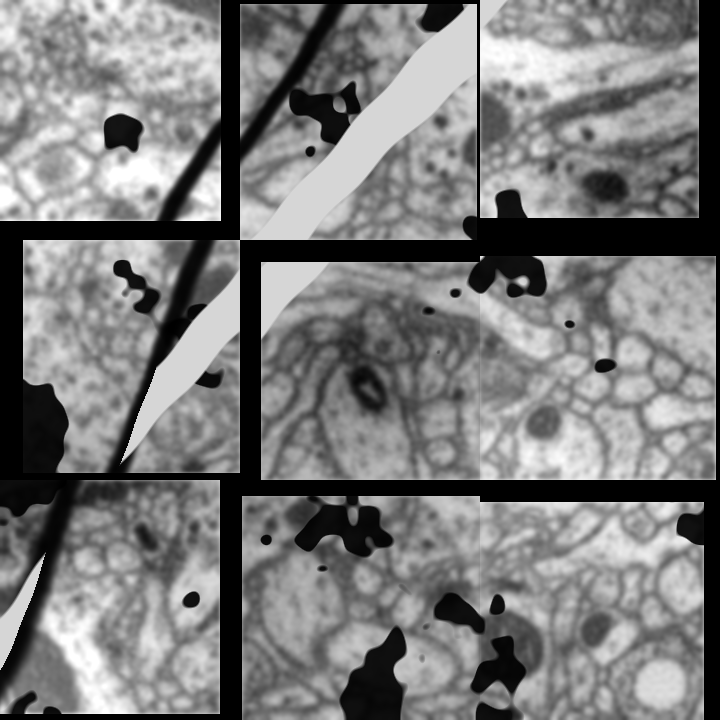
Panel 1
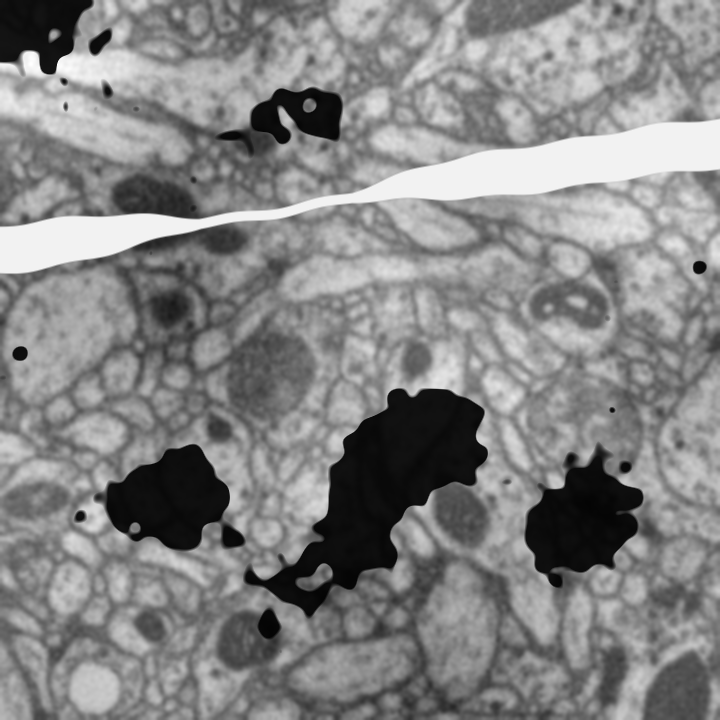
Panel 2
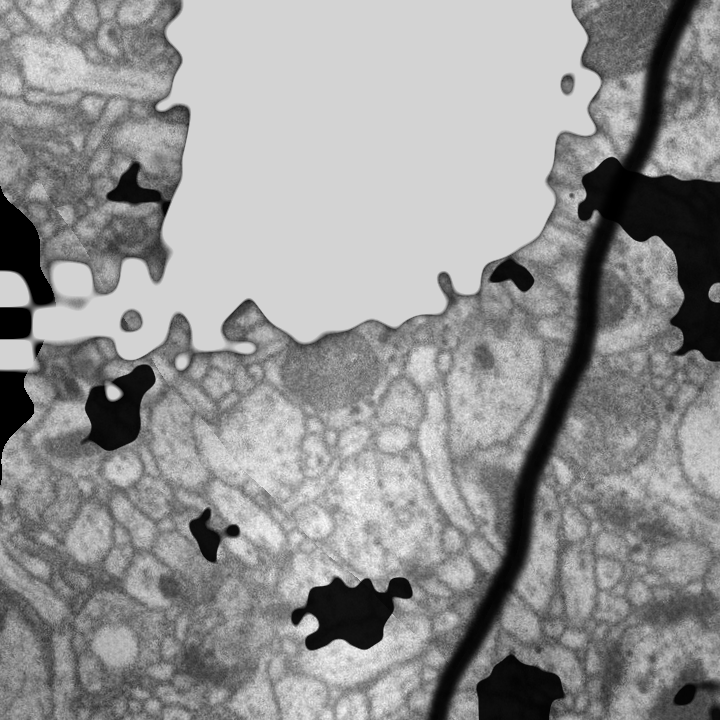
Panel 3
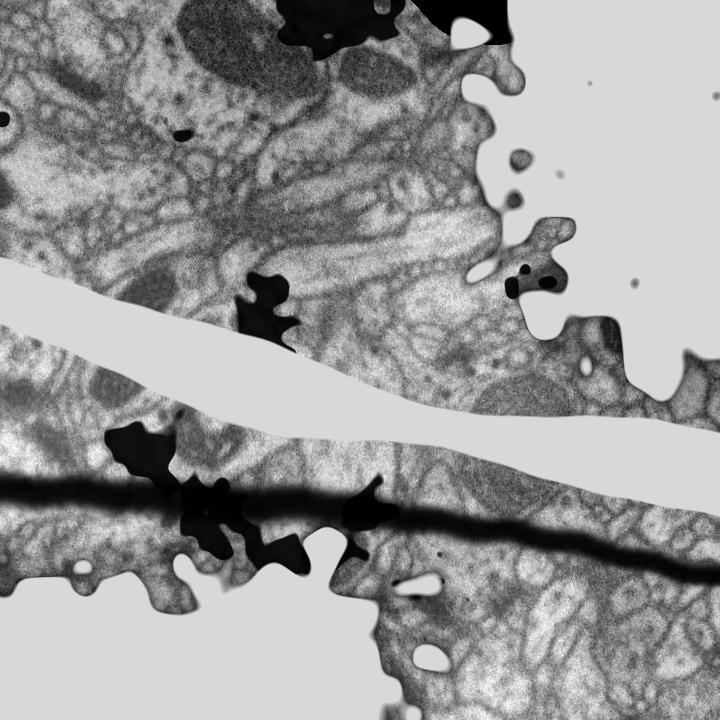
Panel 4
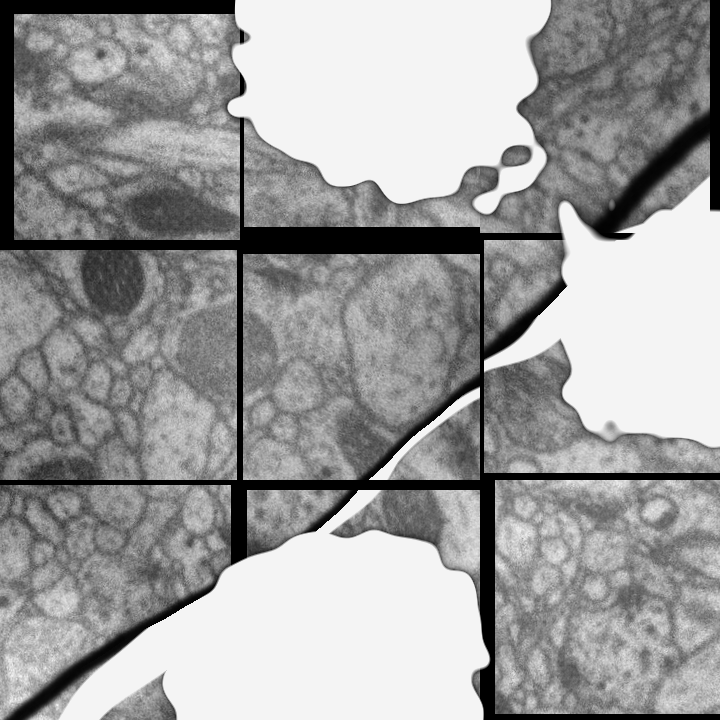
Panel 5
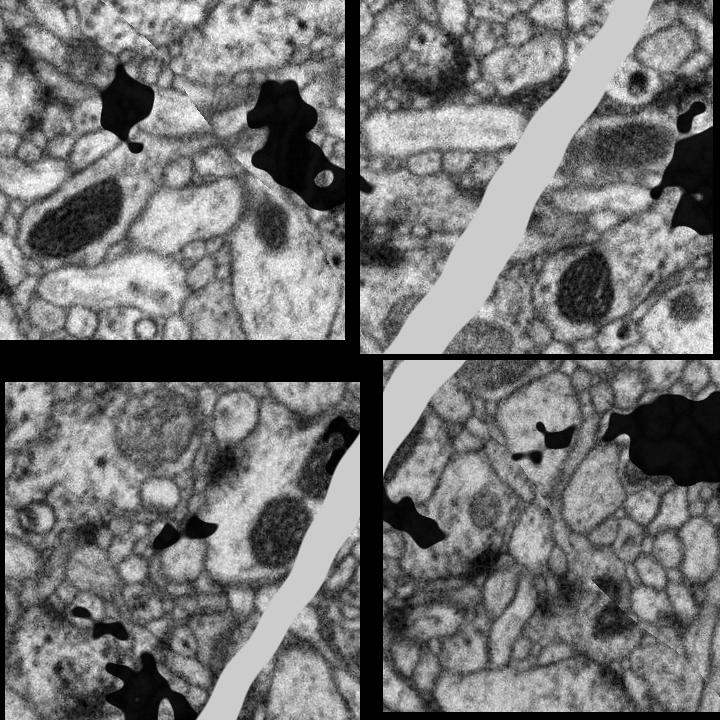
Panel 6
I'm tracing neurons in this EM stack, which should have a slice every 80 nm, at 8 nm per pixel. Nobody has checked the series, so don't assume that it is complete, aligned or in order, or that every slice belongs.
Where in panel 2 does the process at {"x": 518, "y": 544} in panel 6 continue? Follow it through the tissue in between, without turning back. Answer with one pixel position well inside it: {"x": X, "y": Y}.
{"x": 266, "y": 533}

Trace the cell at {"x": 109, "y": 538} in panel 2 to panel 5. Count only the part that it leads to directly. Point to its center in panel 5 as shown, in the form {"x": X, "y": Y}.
{"x": 80, "y": 543}

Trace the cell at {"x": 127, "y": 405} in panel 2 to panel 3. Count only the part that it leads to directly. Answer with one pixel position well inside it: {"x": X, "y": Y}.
{"x": 198, "y": 403}

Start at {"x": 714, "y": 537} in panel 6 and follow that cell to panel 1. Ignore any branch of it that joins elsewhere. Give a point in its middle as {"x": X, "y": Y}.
{"x": 679, "y": 584}

